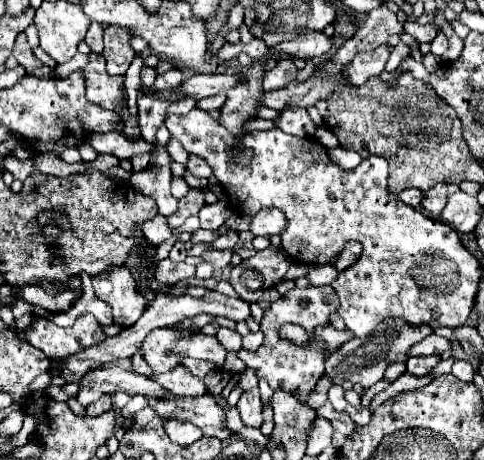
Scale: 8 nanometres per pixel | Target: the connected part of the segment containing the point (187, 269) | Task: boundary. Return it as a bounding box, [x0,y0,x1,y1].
[156,259,196,285]

